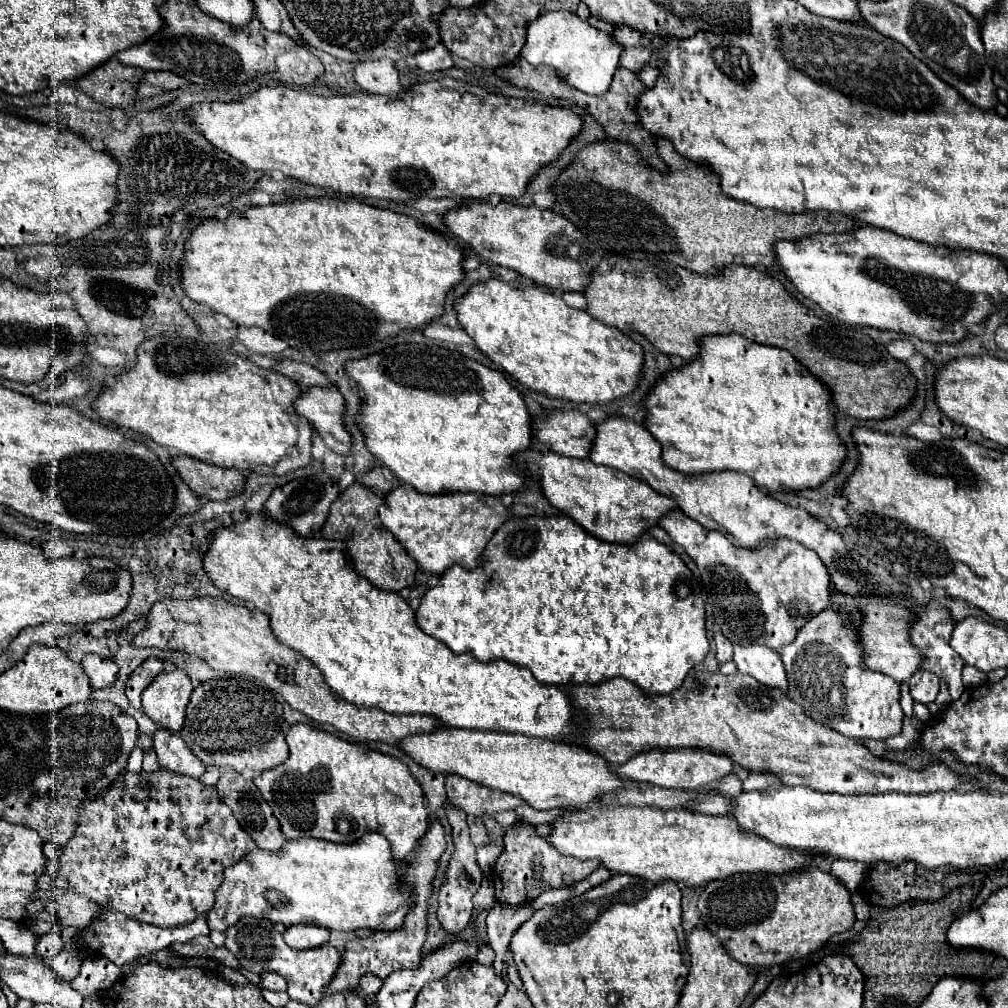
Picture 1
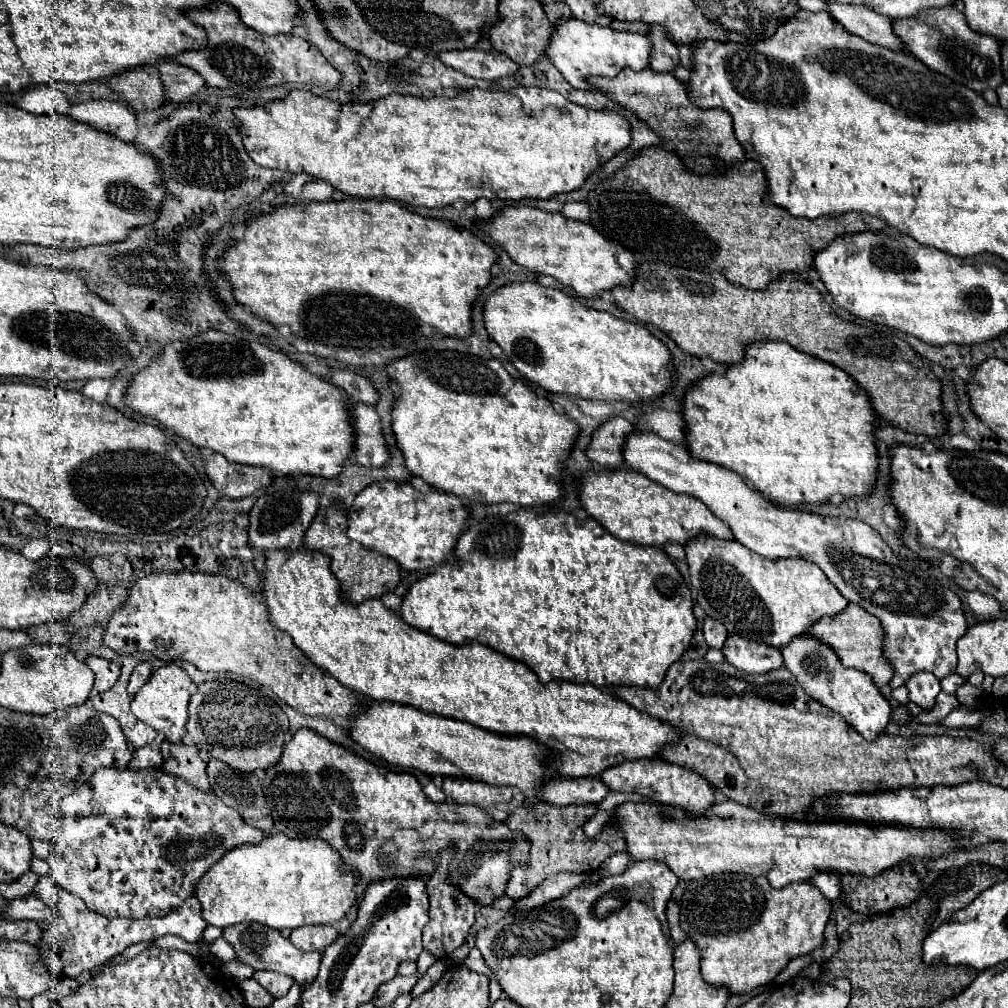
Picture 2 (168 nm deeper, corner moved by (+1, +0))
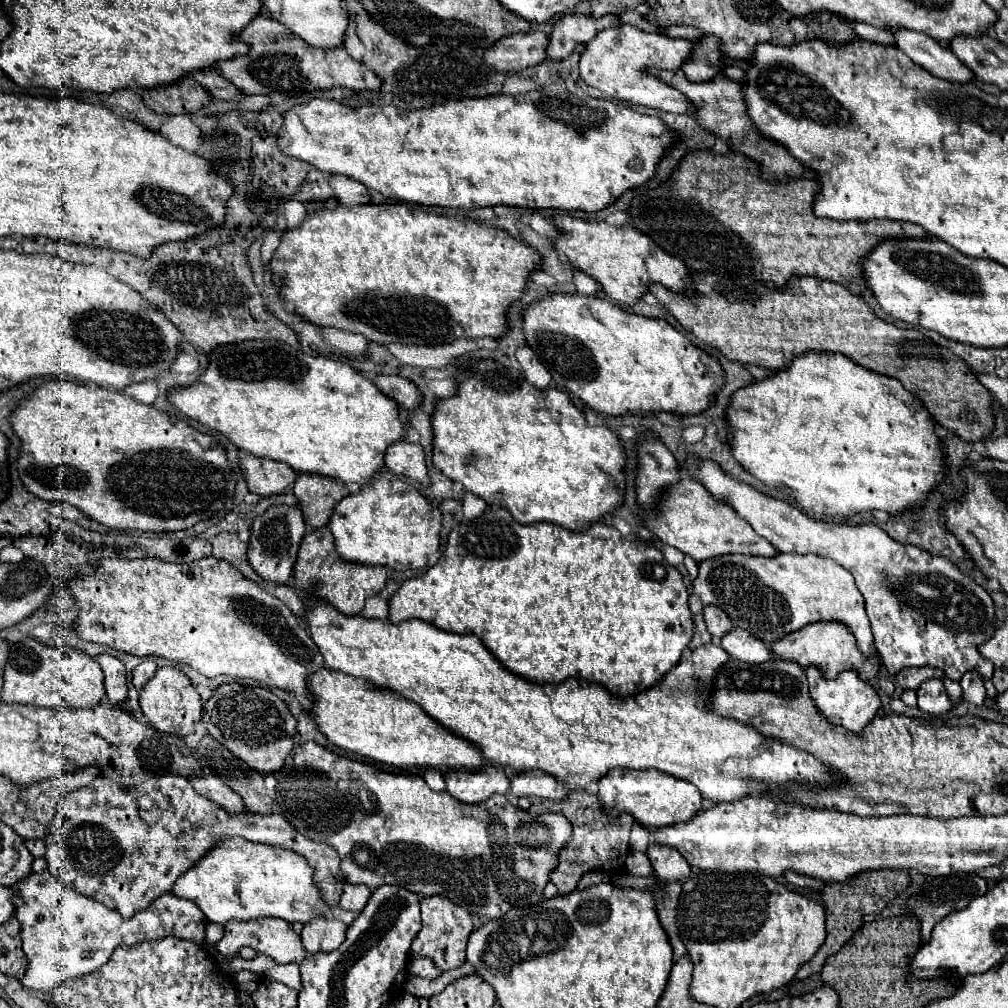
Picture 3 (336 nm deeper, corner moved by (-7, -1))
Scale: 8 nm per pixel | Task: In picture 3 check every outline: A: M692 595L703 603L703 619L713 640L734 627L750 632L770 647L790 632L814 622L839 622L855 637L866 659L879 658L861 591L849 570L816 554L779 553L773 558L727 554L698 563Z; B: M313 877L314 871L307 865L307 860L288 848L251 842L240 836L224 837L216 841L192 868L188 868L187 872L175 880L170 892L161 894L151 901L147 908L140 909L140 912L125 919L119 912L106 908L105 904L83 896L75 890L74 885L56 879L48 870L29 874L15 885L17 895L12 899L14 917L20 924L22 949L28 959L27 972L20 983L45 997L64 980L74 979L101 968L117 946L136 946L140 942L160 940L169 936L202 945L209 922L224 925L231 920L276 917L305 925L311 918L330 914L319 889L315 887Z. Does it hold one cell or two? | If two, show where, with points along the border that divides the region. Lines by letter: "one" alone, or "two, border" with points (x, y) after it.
A: two, border (704, 606), (707, 604), (717, 605), (723, 610), (734, 626)
B: two, border (170, 892), (190, 899), (209, 921)

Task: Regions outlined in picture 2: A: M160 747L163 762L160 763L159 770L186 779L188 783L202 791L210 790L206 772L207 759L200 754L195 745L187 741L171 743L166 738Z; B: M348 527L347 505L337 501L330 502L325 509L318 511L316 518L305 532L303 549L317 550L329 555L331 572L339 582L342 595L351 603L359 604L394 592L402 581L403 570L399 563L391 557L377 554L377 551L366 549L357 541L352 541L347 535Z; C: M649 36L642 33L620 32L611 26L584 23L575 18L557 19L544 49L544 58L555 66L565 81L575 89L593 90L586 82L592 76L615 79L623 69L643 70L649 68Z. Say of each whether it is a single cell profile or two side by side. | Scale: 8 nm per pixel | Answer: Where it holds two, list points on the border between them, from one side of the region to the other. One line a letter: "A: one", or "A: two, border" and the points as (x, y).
A: one
B: one
C: one

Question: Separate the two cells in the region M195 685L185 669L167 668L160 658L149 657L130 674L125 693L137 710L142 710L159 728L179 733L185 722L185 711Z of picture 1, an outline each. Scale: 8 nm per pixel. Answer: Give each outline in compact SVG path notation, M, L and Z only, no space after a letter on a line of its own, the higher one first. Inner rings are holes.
M149 657L130 674L126 683L125 693L128 696L129 702L137 710L142 709L141 696L144 690L165 669L167 667L160 658Z
M167 668L142 693L141 710L159 728L179 733L194 689L185 669Z

